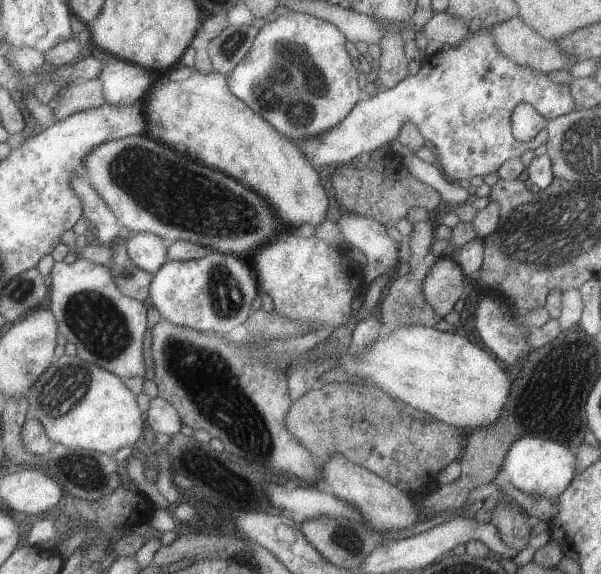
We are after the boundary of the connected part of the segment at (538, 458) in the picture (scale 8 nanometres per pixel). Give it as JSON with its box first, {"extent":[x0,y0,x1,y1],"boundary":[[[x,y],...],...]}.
{"extent":[503,439,577,501],"boundary":[[[519,439],[507,451],[503,467],[508,474],[508,481],[519,490],[530,495],[553,501],[570,485],[577,472],[576,450],[566,443],[548,441],[548,439]]]}

